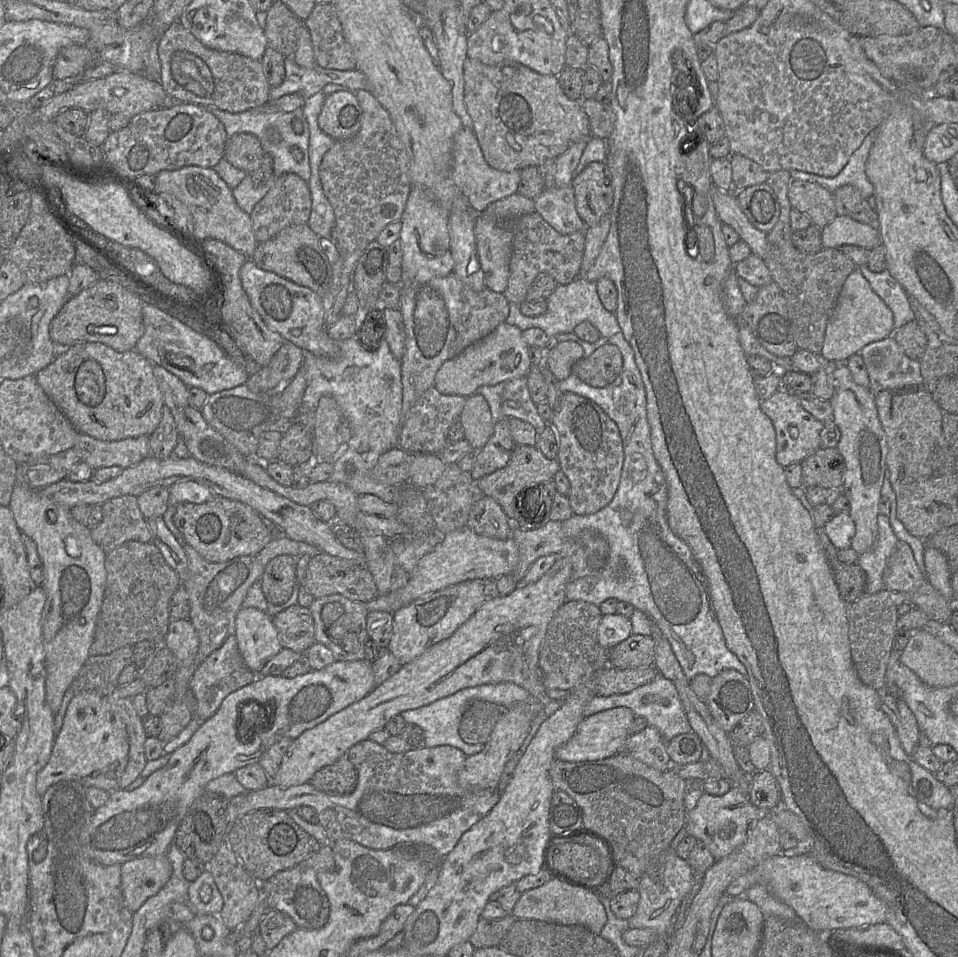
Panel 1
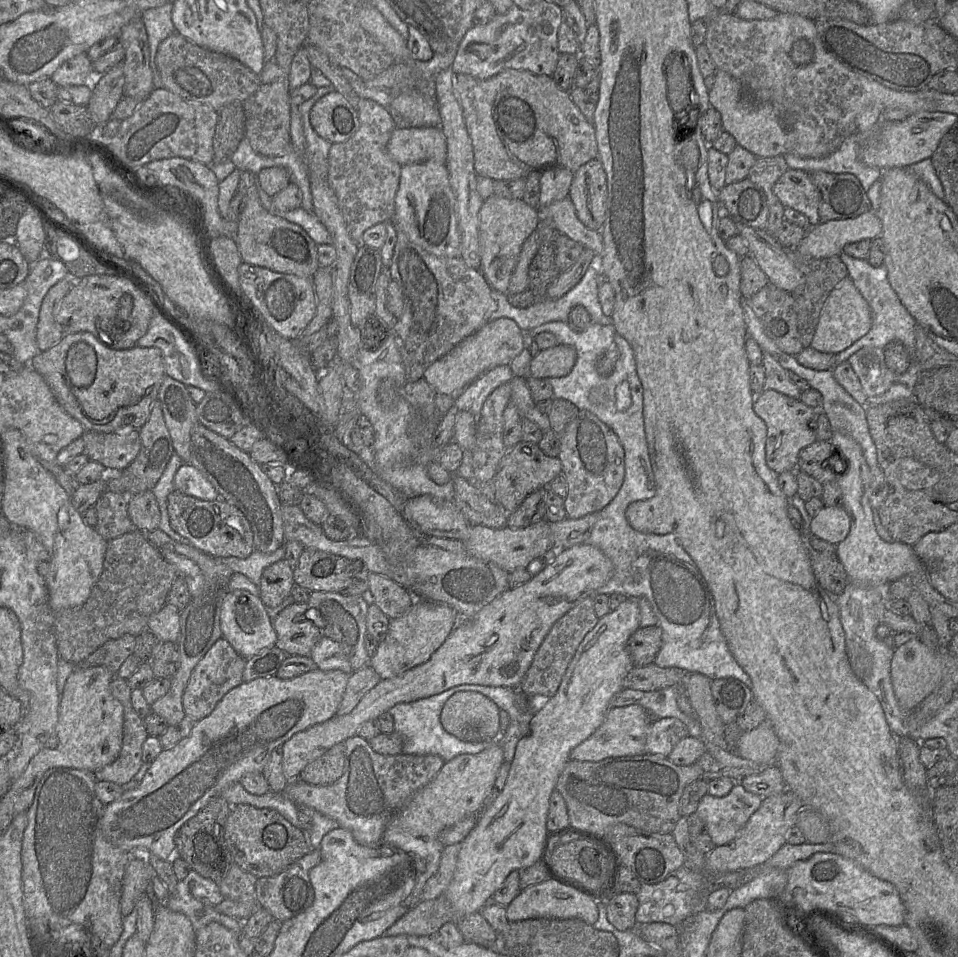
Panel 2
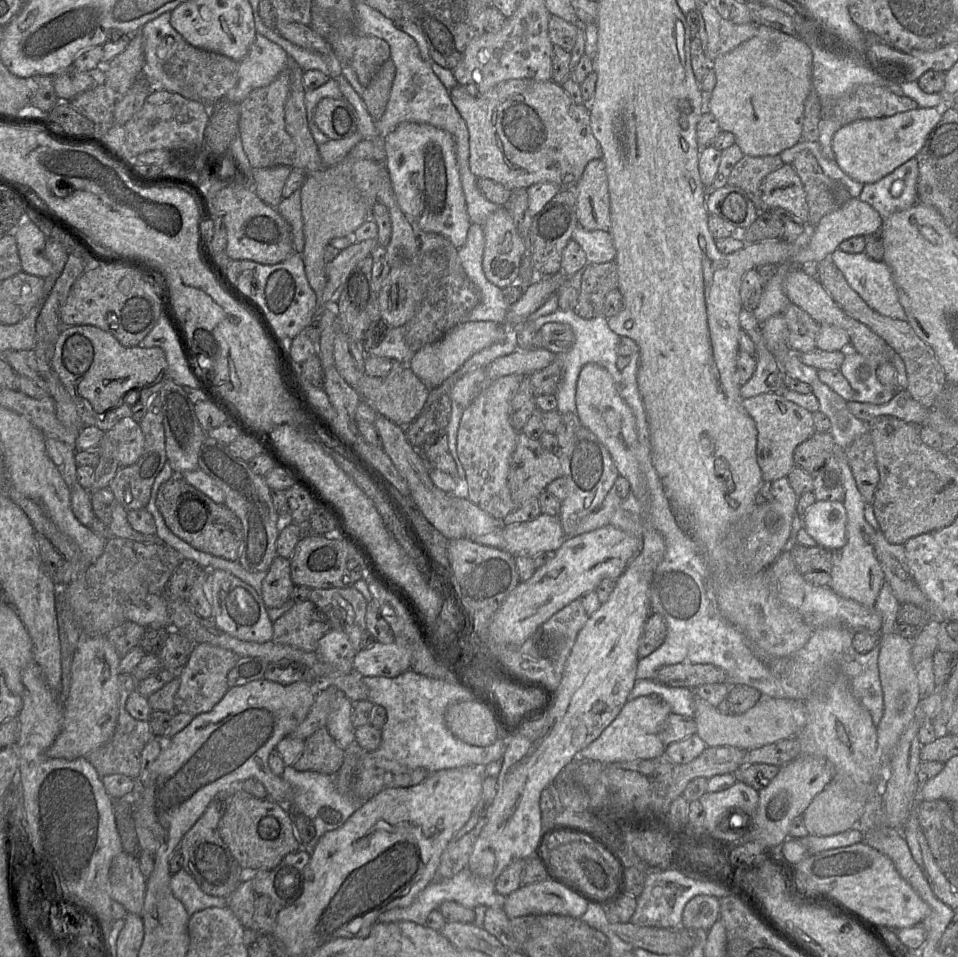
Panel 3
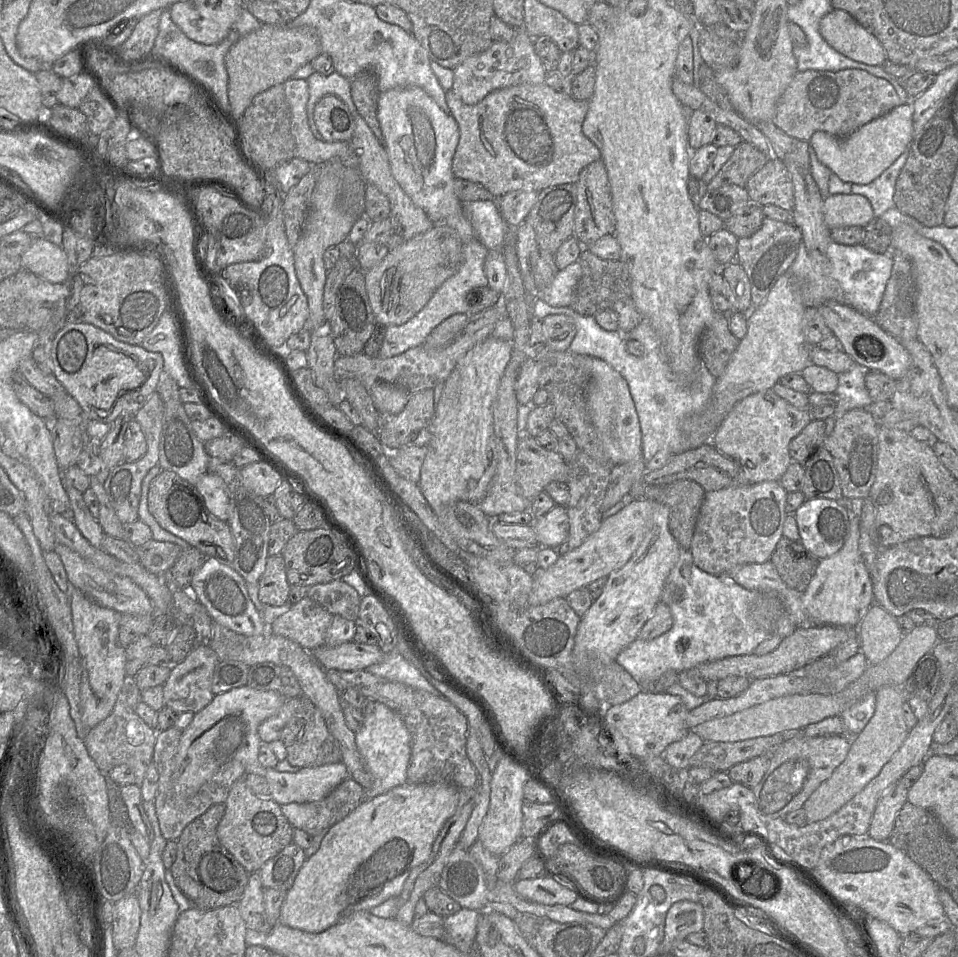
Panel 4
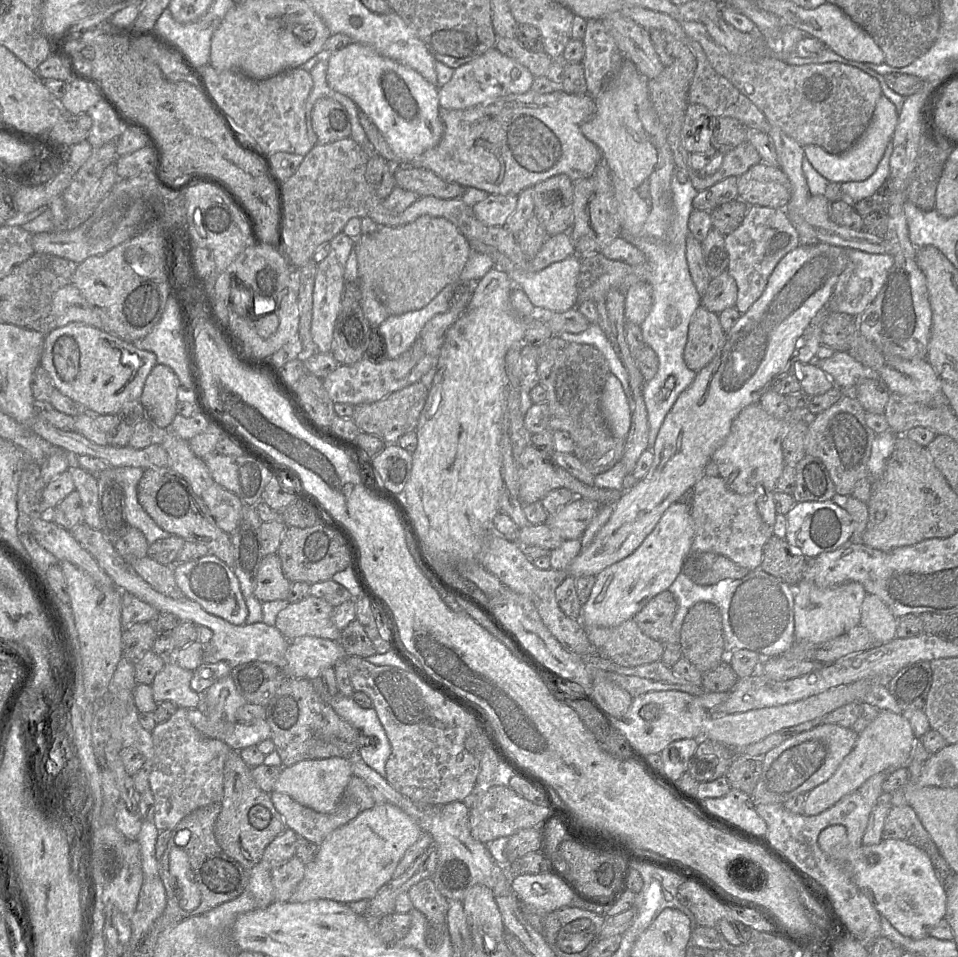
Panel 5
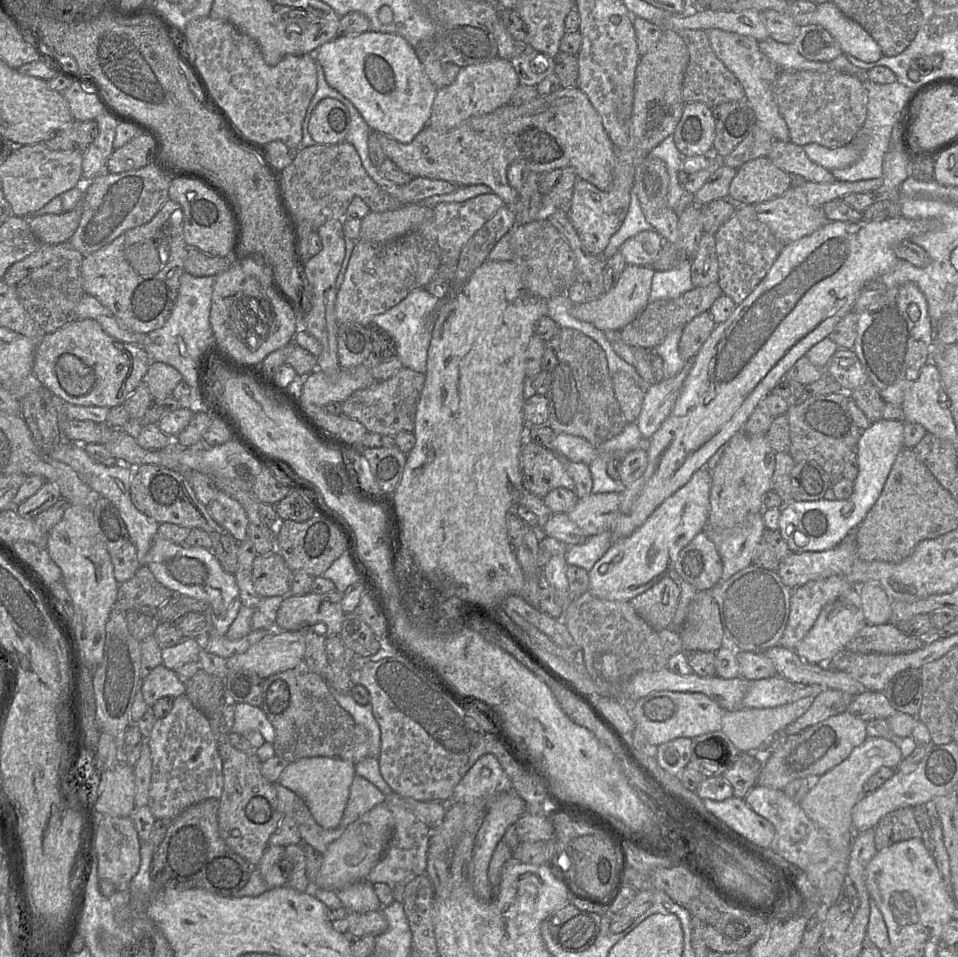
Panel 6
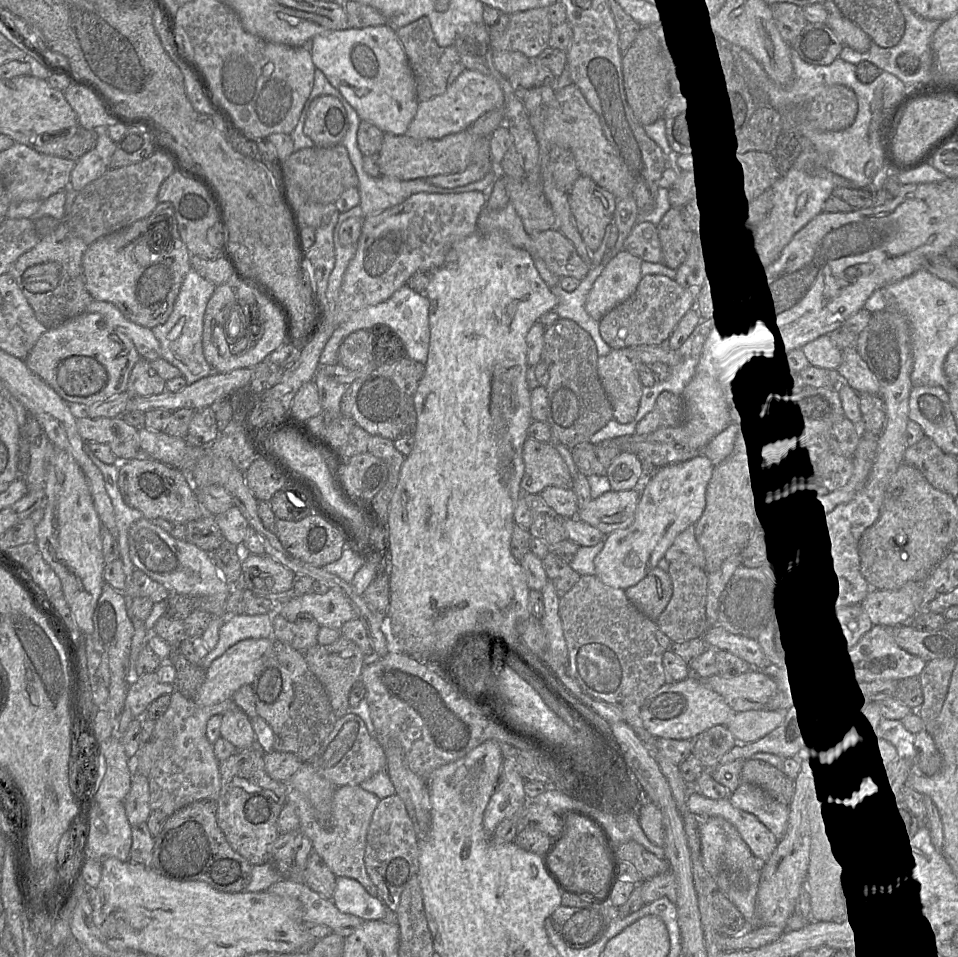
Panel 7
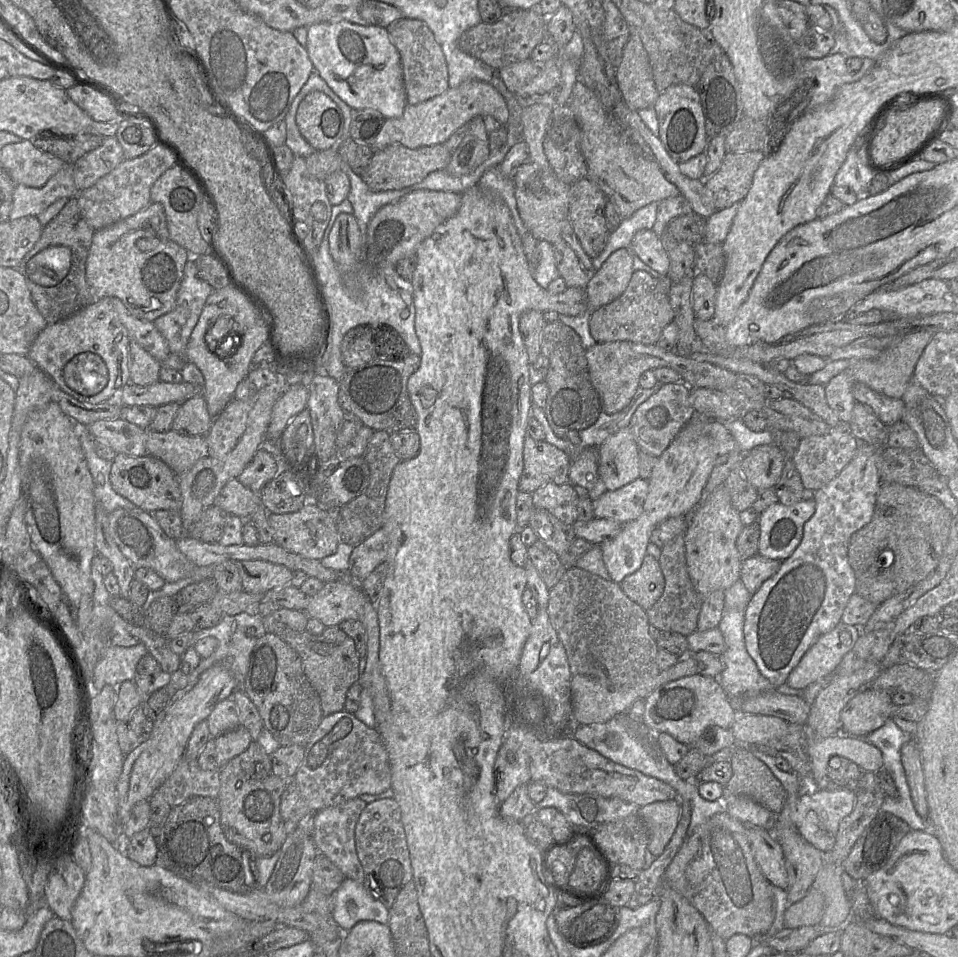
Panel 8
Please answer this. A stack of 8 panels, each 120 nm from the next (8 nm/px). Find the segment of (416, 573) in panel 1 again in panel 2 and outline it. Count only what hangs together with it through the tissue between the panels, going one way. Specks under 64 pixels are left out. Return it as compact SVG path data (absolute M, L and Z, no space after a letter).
M542 519L525 528L506 526L494 529L482 525L471 526L468 539L462 542L472 555L493 562L507 572L512 572L518 568L527 568L532 560L554 548L550 524L546 519Z

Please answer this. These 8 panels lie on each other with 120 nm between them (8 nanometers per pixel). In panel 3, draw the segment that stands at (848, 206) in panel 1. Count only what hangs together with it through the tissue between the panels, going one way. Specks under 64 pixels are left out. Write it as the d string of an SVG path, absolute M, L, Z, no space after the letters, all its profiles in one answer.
M801 151L791 165L801 179L806 193L808 224L816 226L823 216L852 198L844 184L825 175L809 151Z

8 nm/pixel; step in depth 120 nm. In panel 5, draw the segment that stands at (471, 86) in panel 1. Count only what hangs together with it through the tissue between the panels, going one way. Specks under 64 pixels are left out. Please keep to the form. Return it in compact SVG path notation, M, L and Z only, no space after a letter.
M532 90L523 94L509 94L464 110L449 110L439 107L440 118L444 125L443 136L435 147L426 150L424 153L414 158L411 161L410 166L430 170L448 182L458 183L465 188L474 187L483 190L488 194L518 195L522 190L533 188L538 182L558 174L566 174L573 182L575 182L579 179L591 176L594 173L597 164L603 157L597 145L588 140L581 131L581 125L591 119L595 110L595 101L589 95L569 94L563 90L547 94L536 93Z

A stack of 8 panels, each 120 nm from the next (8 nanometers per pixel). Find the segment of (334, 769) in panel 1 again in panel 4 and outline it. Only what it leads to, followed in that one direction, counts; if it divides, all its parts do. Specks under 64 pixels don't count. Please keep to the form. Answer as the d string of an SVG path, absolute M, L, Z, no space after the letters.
M300 696L300 705L285 726L281 739L286 748L286 760L295 767L313 767L341 761L341 749L327 728L319 709L305 696Z

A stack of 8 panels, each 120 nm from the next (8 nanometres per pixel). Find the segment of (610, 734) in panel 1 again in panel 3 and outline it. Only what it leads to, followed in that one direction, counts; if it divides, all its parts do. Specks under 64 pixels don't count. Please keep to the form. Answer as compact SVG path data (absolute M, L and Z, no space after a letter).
M657 696L628 700L600 736L579 752L577 759L612 763L646 760L663 755L666 747L659 737L659 731L670 713L669 705Z

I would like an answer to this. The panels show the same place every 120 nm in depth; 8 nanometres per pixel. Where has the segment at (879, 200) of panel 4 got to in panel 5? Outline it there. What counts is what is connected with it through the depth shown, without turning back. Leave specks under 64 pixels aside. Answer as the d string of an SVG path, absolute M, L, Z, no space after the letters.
M890 141L875 172L869 178L863 181L841 183L840 186L842 194L845 196L844 199L849 200L851 203L856 203L873 195L883 186L890 173L889 162L891 154L892 144Z

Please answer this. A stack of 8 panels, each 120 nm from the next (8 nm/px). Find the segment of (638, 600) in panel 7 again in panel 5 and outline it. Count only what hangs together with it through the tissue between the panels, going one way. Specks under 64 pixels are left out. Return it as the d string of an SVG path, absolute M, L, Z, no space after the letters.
M669 590L654 596L634 617L640 630L648 637L662 641L672 626L677 600Z

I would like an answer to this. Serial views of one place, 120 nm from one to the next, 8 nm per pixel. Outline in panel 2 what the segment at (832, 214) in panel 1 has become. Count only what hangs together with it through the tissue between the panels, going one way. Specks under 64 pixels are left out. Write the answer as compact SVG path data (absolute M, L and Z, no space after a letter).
M788 169L776 181L773 193L784 207L805 215L811 227L820 224L818 209L821 195L807 172Z

